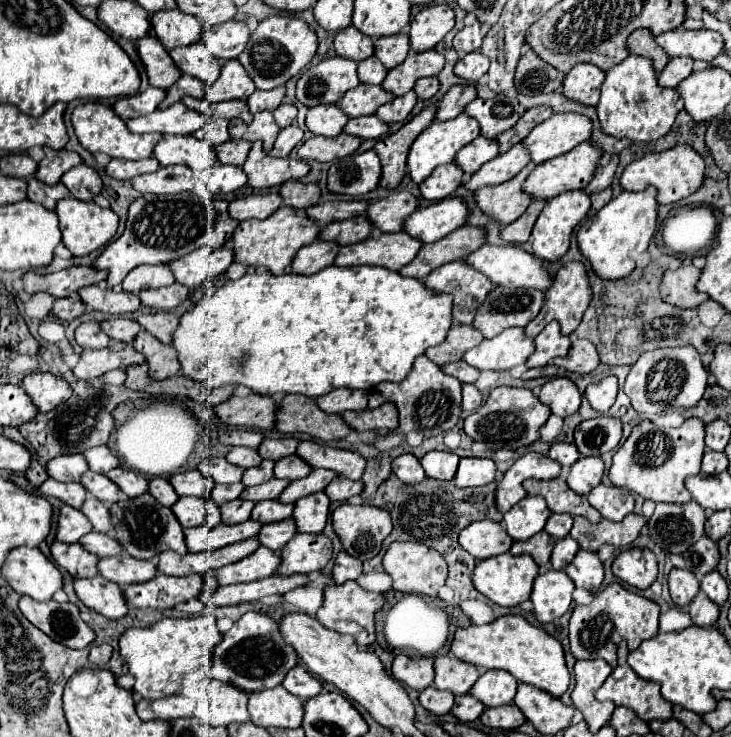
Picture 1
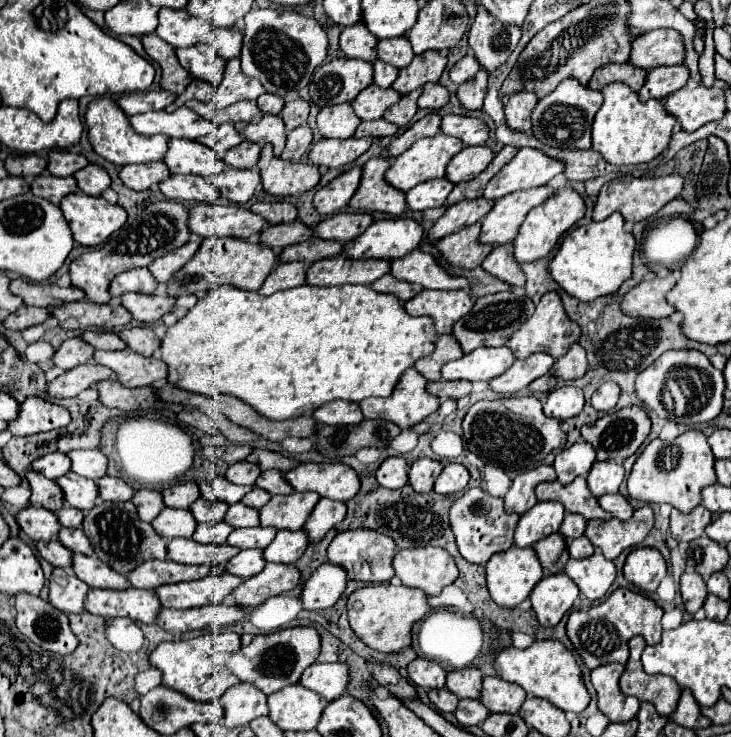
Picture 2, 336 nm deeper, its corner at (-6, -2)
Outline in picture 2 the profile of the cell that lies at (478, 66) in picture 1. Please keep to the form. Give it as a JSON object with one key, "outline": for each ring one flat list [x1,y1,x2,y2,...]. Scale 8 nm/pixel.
{"outline":[[482,68,472,80,458,86,458,100,468,110,480,110,488,86,488,72]]}

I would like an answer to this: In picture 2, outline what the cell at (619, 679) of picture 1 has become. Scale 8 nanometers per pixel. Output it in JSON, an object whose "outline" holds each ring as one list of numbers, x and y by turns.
{"outline":[[636,636,630,640,630,660,620,678,620,690,626,696,636,696,638,700,652,702,656,706,656,712,668,718,676,710,682,690,672,678,650,676,642,670,640,656,644,646,646,642,642,636]]}

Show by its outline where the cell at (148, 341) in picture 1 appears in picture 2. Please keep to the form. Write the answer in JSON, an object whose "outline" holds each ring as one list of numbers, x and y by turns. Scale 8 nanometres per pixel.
{"outline":[[130,348,114,352,98,350,94,354,94,362,112,368,116,372,116,378,128,388,150,386,158,380,166,380,168,376,166,364,160,358,144,358,138,352,132,352]]}

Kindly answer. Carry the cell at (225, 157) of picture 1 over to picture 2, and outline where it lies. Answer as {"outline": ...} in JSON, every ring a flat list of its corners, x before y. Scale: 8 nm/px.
{"outline":[[250,140,240,142,238,146,230,148,224,156,224,162,232,168,254,168,260,156,260,144,254,144]]}

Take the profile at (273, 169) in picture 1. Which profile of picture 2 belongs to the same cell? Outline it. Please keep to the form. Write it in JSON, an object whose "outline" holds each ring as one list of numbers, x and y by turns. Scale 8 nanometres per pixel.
{"outline":[[272,144,262,146,258,160,262,186,274,196,296,196,320,182,318,166,310,162,286,162,272,154]]}

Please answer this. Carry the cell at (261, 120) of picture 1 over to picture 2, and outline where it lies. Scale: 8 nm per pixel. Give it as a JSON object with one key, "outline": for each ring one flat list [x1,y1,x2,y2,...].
{"outline":[[264,114,258,124,240,124,236,128,246,140,252,140,258,144,270,142,274,146,274,156,282,154,284,142,286,142,286,128,284,128,284,122,280,120,280,116]]}

